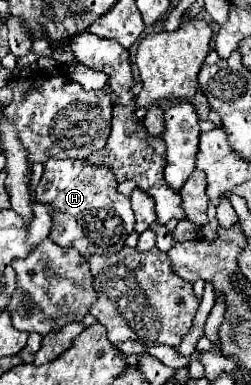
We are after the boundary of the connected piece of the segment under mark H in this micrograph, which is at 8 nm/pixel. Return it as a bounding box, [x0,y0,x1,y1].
[35,159,135,257]

